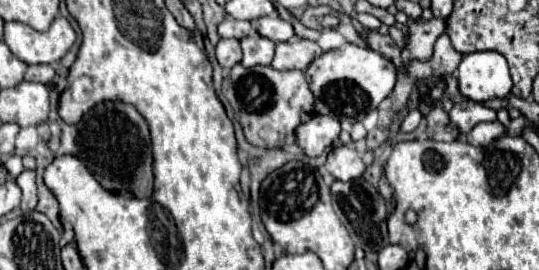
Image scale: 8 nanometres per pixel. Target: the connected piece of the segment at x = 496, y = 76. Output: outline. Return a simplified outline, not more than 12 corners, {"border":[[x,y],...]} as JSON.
{"border":[[496,51],[464,55],[458,91],[472,101],[508,97],[512,79]]}

